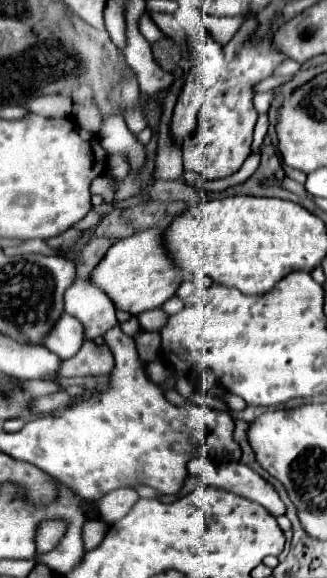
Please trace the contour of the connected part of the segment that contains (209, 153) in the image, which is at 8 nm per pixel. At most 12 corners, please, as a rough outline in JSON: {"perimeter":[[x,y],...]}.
{"perimeter":[[245,42],[207,92],[185,170],[231,176],[251,154],[253,88],[285,56]]}

